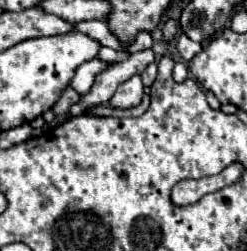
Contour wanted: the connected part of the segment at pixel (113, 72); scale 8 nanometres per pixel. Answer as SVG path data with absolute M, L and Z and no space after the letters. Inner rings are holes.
M141 50L141 52L135 52L131 54L129 58L117 62L115 66L107 66L103 72L99 72L95 76L95 84L93 88L89 90L87 96L83 96L79 103L74 104L69 114L71 117L75 117L84 114L90 106L97 106L99 104L105 104L111 100L111 96L115 94L115 88L129 80L131 76L135 74L143 74L143 70L155 62L155 54L153 50Z

